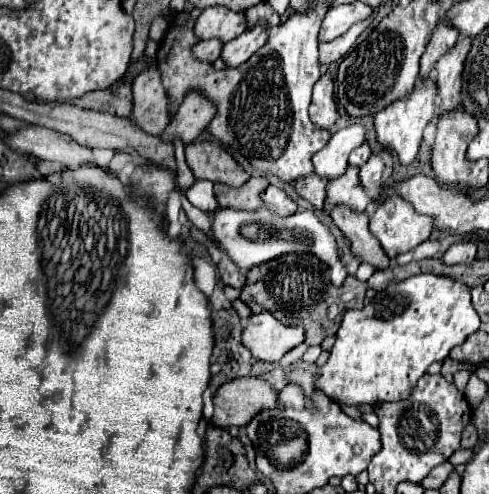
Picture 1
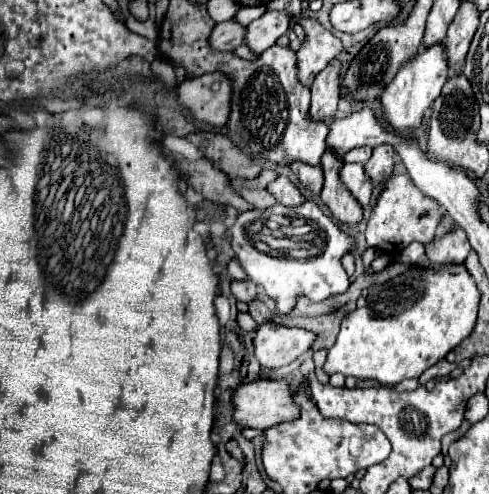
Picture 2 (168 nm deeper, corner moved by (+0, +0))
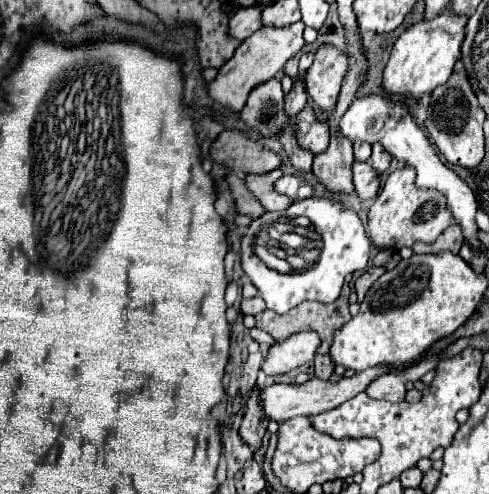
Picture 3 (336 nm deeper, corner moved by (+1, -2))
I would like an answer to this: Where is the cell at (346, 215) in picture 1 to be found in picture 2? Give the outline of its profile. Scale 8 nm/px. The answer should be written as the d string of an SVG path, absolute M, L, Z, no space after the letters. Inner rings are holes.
M325 152L321 158L321 166L325 172L321 200L331 210L335 220L349 224L349 226L357 226L363 220L363 208L349 194L349 190L339 182L339 170L341 170L343 162L333 152Z

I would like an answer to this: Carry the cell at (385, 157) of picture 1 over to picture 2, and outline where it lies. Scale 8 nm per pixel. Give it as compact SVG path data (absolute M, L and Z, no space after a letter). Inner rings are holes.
M381 144L381 146L373 148L373 156L365 164L365 172L367 172L367 176L371 178L373 184L383 184L391 176L393 164L395 164L393 146L391 144Z

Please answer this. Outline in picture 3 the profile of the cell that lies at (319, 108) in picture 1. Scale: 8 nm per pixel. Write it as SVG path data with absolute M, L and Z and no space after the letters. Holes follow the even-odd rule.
M322 44L316 50L314 64L308 68L304 84L308 96L322 112L330 112L336 106L346 70L348 56L340 48L332 44Z

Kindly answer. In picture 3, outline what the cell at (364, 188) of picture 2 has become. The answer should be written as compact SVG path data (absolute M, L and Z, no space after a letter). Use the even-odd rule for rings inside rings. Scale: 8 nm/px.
M354 162L354 186L362 200L372 200L380 188L380 176L368 162Z

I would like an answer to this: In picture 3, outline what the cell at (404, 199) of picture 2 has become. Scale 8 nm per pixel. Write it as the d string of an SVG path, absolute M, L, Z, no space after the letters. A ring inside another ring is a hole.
M412 166L394 170L376 196L368 214L368 234L378 248L398 250L414 242L434 242L450 226L452 214L446 208L446 196L438 190L418 190L414 178Z

